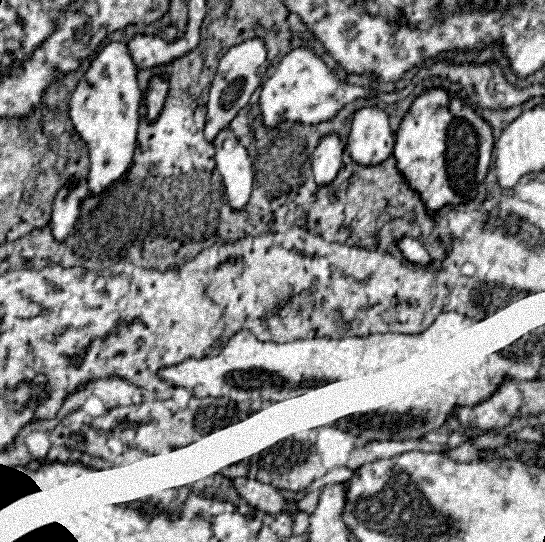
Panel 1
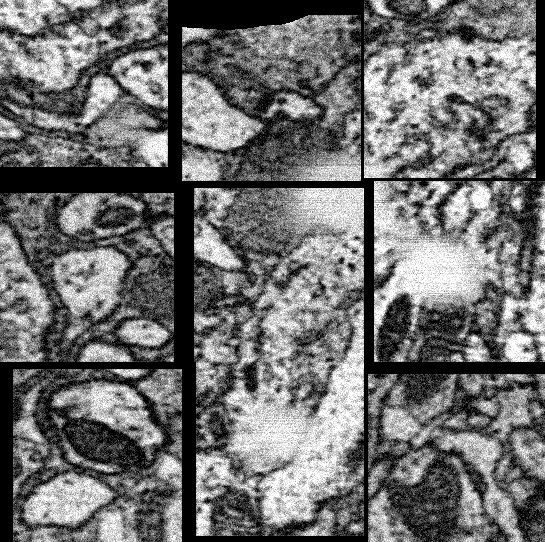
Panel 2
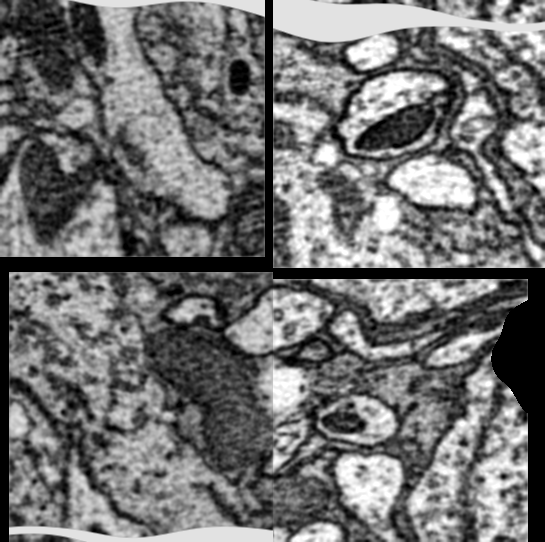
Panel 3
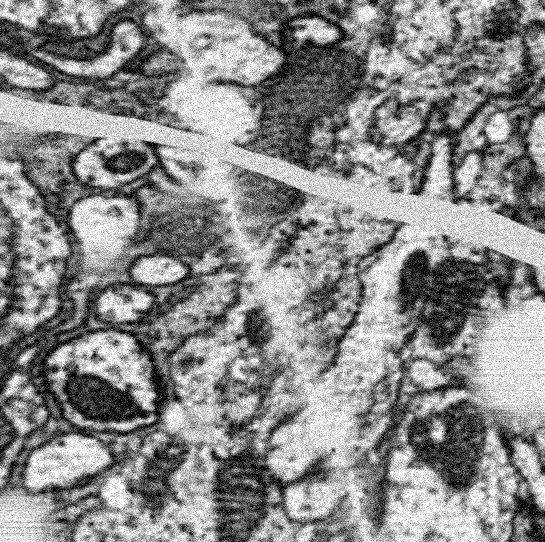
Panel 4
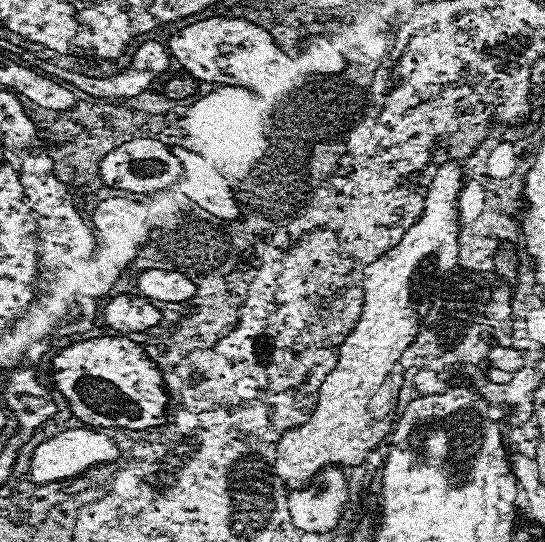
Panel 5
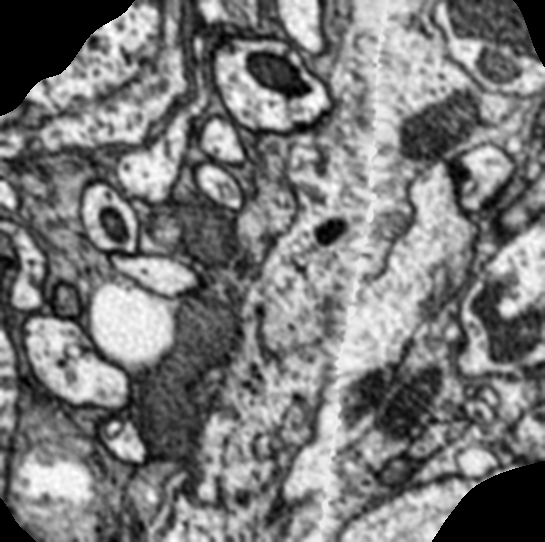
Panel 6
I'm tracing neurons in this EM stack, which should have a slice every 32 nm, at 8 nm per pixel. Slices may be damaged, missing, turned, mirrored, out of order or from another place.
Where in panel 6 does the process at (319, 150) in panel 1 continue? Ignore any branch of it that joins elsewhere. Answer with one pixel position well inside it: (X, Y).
(213, 180)

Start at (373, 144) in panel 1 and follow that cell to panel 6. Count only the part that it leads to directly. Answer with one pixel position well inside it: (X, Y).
(219, 139)

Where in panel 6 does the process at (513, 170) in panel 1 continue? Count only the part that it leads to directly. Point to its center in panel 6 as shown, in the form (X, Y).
(301, 13)

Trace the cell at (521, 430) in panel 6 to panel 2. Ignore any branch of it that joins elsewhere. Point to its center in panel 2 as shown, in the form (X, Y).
(534, 455)

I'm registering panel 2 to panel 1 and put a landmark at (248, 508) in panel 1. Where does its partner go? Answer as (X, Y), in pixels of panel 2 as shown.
(492, 356)

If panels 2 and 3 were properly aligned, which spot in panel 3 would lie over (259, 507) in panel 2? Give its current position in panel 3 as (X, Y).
(232, 206)

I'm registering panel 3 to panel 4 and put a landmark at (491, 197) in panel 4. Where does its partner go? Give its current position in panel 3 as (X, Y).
(28, 500)

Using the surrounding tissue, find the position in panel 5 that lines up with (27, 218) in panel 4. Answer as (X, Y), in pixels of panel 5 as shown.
(54, 214)

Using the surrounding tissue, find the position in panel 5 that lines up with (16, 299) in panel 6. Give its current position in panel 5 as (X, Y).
(146, 46)

